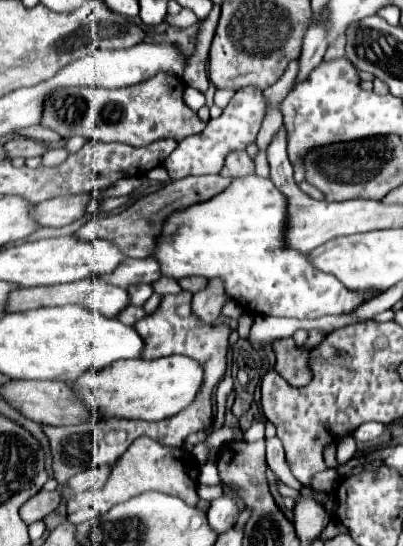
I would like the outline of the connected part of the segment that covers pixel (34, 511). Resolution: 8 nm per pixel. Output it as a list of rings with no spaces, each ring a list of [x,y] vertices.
[[[41,490],[21,506],[19,516],[25,524],[33,524],[37,520],[43,520],[47,514],[51,514],[59,506],[59,500],[61,500],[61,494],[57,490],[55,492]]]

